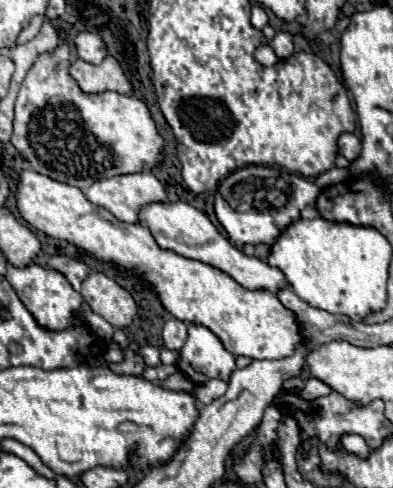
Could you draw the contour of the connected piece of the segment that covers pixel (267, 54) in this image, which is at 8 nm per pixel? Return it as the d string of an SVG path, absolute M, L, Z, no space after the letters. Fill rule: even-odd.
M260 46L256 50L256 60L262 64L262 66L274 66L278 62L278 56L274 54L274 50L270 46Z

